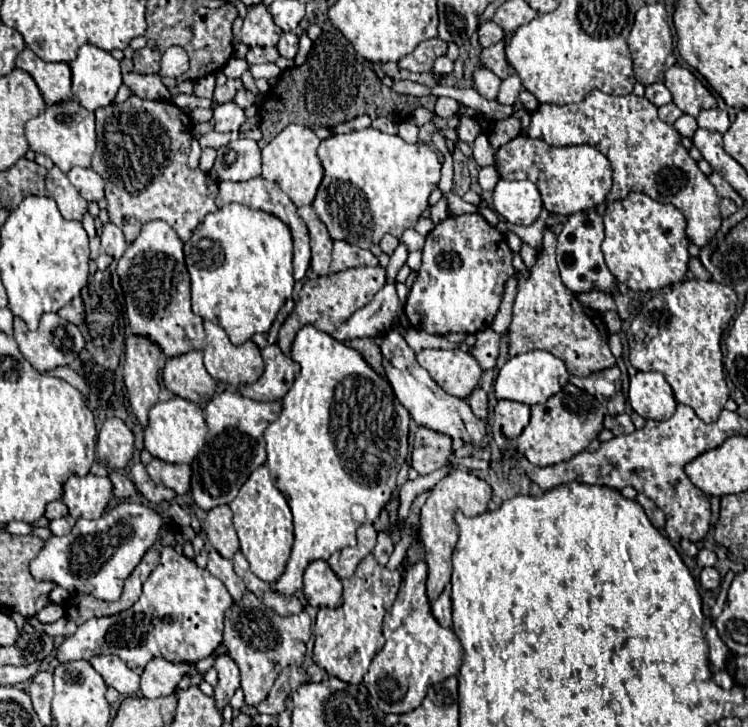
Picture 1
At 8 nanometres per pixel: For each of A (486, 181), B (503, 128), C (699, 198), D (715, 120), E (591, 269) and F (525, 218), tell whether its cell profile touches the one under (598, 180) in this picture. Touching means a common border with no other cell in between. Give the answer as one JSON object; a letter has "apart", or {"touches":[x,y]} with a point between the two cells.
{"A":{"touches":[497,170]},"B":{"touches":[508,141]},"C":{"touches":[580,144]},"D":"apart","E":{"touches":[580,211]},"F":{"touches":[530,181]}}

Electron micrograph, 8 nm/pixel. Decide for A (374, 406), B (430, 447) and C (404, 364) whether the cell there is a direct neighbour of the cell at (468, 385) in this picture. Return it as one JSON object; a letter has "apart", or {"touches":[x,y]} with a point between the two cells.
{"A":"apart","B":"apart","C":{"touches":[436,381]}}

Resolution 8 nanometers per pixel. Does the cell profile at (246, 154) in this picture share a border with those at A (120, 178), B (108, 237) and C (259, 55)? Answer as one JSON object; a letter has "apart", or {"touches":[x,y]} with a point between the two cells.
{"A":{"touches":[212,178]},"B":"apart","C":"apart"}

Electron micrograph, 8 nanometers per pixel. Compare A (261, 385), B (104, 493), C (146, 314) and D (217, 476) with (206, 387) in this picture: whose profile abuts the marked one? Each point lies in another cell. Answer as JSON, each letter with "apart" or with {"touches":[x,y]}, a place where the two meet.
{"A":"apart","B":"apart","C":{"touches":[184,352]},"D":{"touches":[210,398]}}

